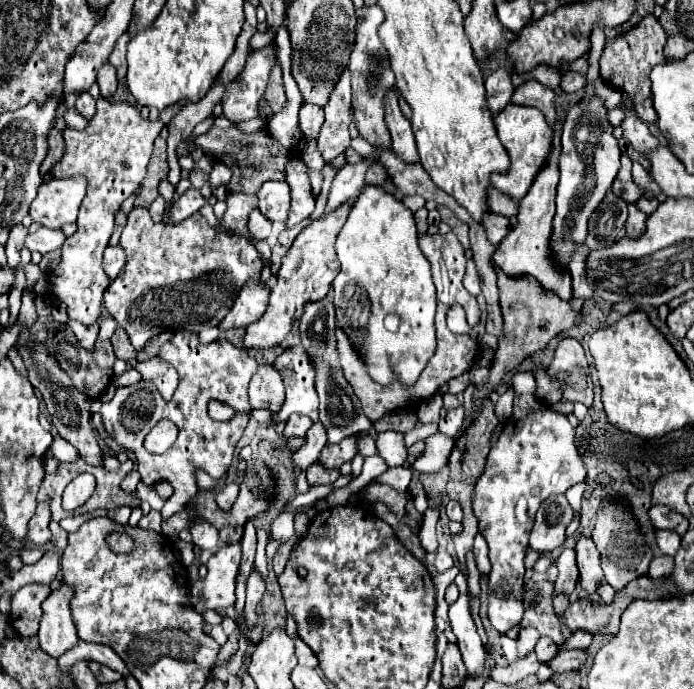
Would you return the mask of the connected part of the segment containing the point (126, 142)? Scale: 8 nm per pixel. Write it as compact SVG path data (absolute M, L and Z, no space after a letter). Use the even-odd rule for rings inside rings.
M98 98L98 110L84 130L64 128L62 136L66 142L64 156L50 168L52 178L68 178L72 174L82 174L88 180L88 192L80 206L76 232L64 240L62 260L56 270L50 272L48 292L68 304L68 318L78 320L86 326L100 318L102 294L110 280L102 274L102 252L108 246L110 234L114 230L114 216L120 204L132 196L142 178L152 156L154 140L164 124L160 120L142 120L136 106L126 100L106 100Z

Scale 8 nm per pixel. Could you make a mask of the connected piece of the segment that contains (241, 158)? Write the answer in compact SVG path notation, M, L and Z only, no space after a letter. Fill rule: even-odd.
M216 118L212 130L208 134L202 134L194 138L192 148L188 150L190 154L202 150L202 154L212 154L218 162L226 164L232 168L232 178L226 184L228 192L256 192L256 188L266 182L266 180L286 180L286 166L294 158L294 150L288 150L280 146L280 142L270 134L268 128L246 134L234 124L230 124L226 118Z

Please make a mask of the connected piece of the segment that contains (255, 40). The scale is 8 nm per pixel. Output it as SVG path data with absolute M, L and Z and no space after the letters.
M256 32L256 34L252 36L252 40L250 40L250 52L258 50L258 48L264 48L266 44L270 44L270 42L272 42L272 38L274 38L274 34L272 34L272 32L266 32L266 34Z

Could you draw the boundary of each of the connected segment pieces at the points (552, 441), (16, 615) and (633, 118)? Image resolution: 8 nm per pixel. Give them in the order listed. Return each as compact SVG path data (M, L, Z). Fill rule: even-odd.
M518 370L512 376L510 386L514 388L512 426L504 426L498 434L472 492L472 510L478 518L478 532L488 542L492 564L488 574L488 620L500 634L518 626L524 616L524 556L538 506L550 494L564 494L570 486L584 482L586 478L586 464L574 442L574 428L566 416L546 410L544 404L536 400L534 374Z
M26 584L12 596L12 608L8 624L24 638L30 638L38 632L38 622L42 616L40 604L48 598L50 586L46 584Z
M620 106L620 108L626 110L626 120L622 122L624 138L634 146L634 150L656 150L658 140L650 134L648 124L644 124L630 108L626 106Z

